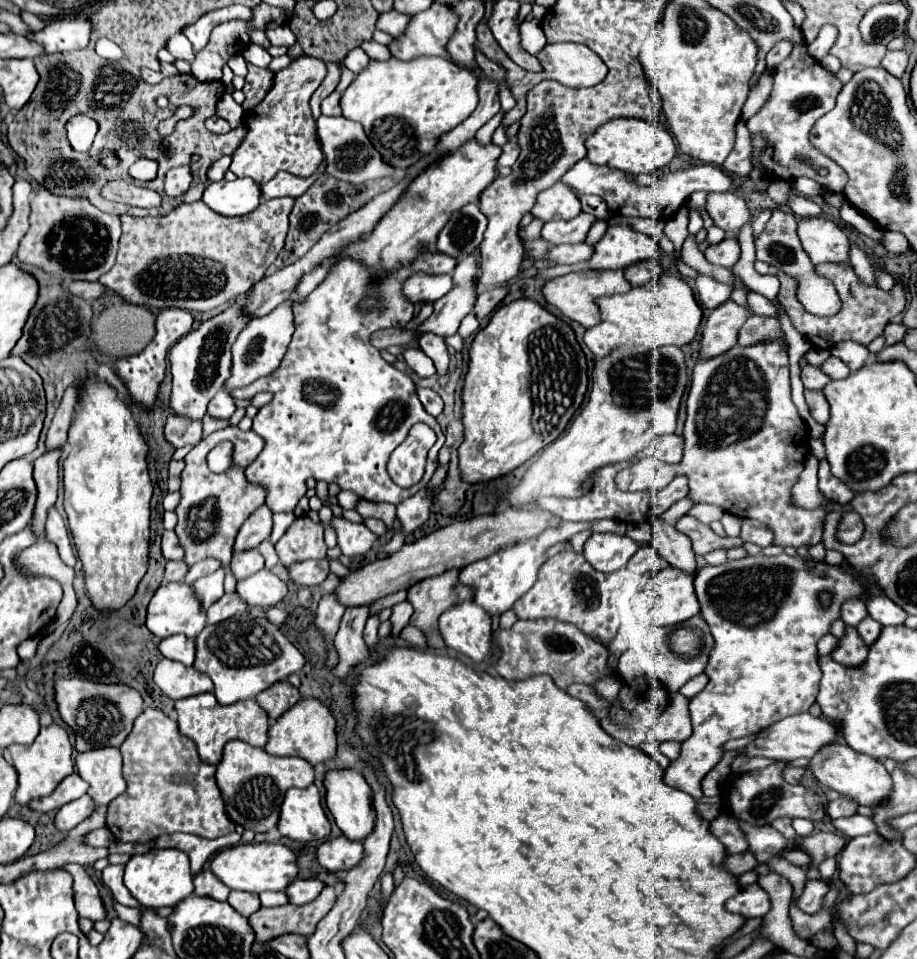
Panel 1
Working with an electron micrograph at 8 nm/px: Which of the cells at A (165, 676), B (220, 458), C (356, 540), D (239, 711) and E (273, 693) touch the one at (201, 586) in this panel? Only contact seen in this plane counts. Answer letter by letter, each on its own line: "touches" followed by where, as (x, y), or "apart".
A: apart
B: apart
C: apart
D: apart
E: apart

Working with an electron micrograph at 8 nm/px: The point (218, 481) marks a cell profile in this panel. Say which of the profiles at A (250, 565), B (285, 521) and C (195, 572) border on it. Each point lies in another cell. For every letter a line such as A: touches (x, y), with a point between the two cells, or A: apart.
A: touches (241, 551)
B: touches (271, 525)
C: touches (205, 559)

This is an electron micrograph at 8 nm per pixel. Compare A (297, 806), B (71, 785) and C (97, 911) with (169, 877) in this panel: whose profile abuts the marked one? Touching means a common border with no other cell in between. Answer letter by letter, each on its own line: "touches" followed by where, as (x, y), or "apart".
A: apart
B: apart
C: apart

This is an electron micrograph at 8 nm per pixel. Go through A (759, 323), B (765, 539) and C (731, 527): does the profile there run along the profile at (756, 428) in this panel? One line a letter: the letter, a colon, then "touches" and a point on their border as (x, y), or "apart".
A: touches (760, 342)
B: touches (763, 524)
C: touches (734, 514)

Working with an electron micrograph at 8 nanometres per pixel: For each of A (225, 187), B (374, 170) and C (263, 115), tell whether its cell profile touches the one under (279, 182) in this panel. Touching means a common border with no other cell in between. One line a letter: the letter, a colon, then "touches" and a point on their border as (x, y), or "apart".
A: touches (260, 191)
B: touches (325, 165)
C: touches (293, 173)

